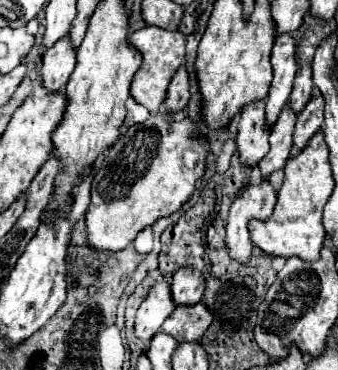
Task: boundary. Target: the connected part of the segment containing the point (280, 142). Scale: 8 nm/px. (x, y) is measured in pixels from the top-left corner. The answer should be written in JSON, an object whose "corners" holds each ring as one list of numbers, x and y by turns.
{"corners":[[287,103,283,107,277,123,271,127,271,137,269,137,271,149,259,163,259,169,261,169,263,177,269,177,273,171,283,169,283,165,285,165,289,153,291,153,291,147,293,147,295,121,297,121,297,113]]}

